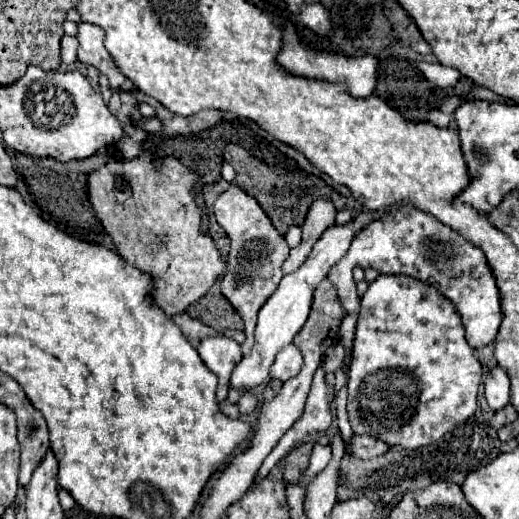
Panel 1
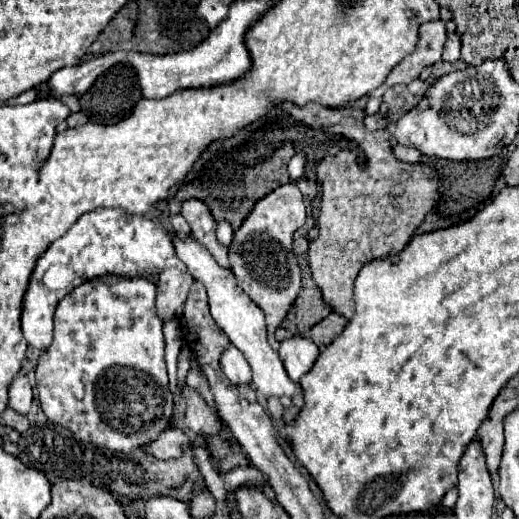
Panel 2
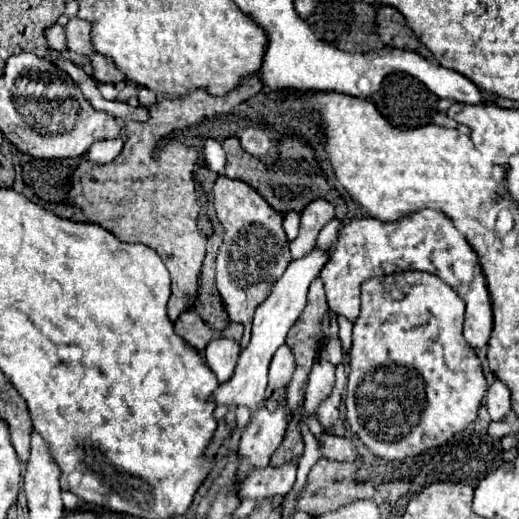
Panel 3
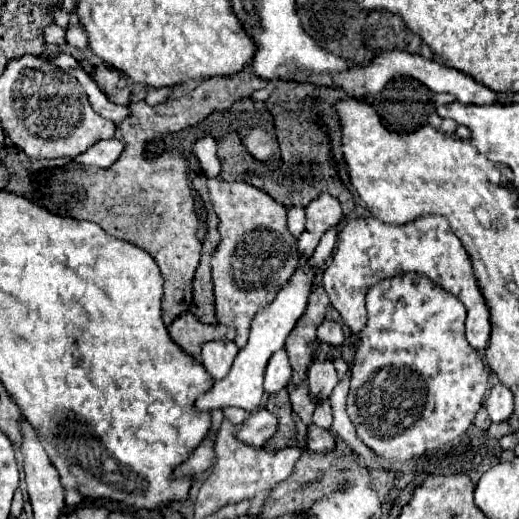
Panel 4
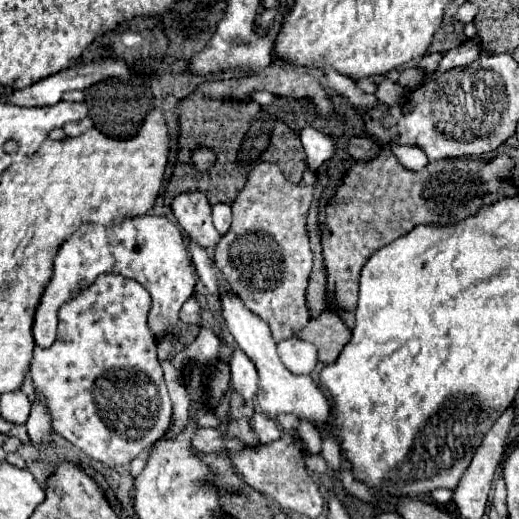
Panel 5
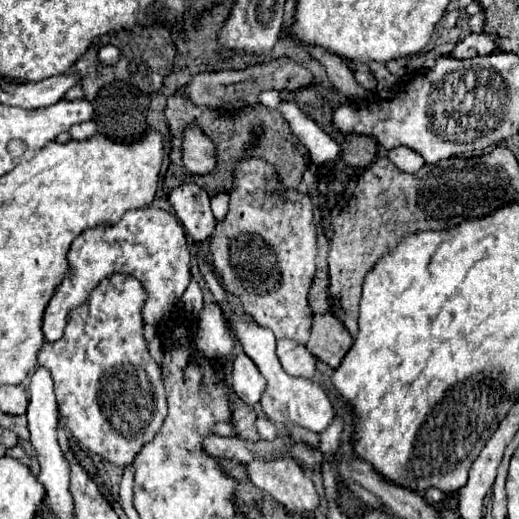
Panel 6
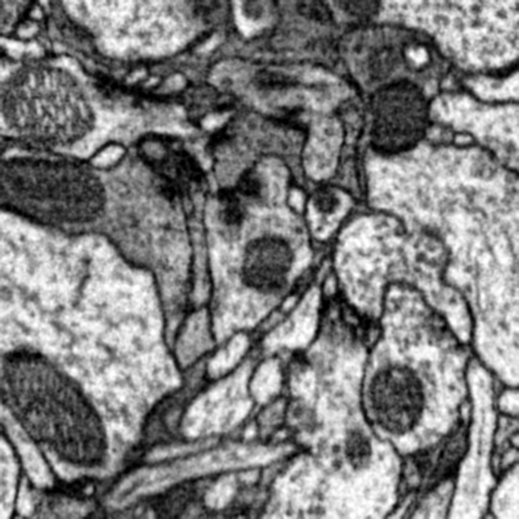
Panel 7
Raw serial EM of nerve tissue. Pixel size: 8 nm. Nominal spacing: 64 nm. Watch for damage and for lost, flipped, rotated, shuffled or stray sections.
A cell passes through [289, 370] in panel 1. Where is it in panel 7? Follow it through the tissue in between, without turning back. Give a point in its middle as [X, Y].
[267, 386]

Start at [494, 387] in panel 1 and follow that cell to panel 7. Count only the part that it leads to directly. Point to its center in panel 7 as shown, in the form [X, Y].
[514, 402]

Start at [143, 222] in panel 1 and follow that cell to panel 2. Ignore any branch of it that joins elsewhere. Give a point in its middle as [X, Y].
[360, 219]

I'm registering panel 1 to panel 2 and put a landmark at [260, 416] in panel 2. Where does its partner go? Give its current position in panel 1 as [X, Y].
[258, 416]

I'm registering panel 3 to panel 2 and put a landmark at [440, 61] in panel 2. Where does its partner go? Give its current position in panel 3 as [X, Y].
[76, 58]

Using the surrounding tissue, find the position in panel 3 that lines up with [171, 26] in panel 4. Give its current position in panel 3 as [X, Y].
[173, 26]

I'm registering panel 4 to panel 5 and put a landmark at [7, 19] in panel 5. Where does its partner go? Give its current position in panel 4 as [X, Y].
[511, 19]

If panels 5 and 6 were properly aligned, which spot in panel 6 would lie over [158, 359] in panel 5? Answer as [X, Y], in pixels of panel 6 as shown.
[158, 355]

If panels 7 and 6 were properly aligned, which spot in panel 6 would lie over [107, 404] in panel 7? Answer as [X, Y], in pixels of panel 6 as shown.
[412, 404]

